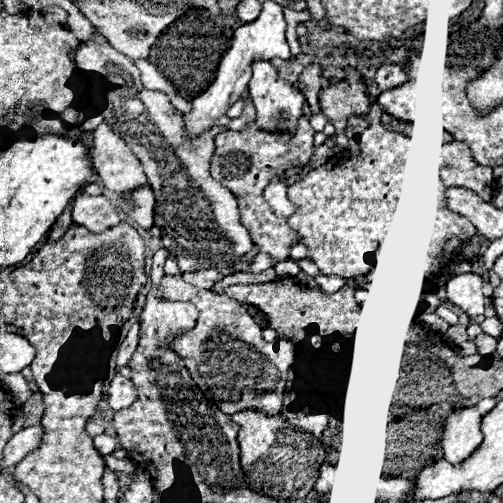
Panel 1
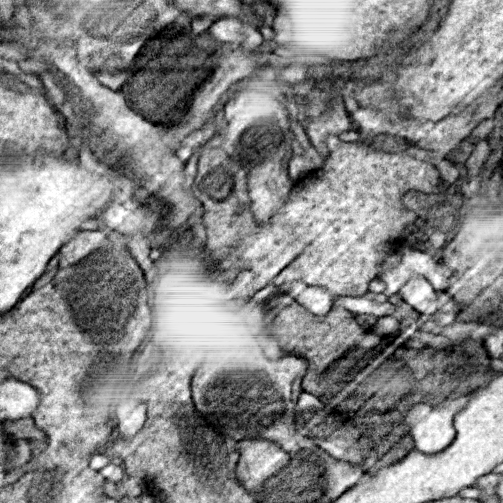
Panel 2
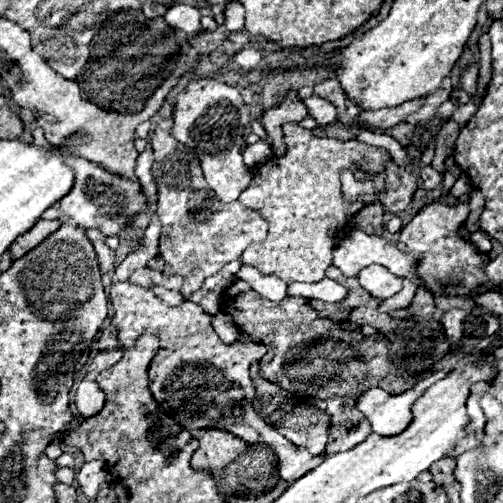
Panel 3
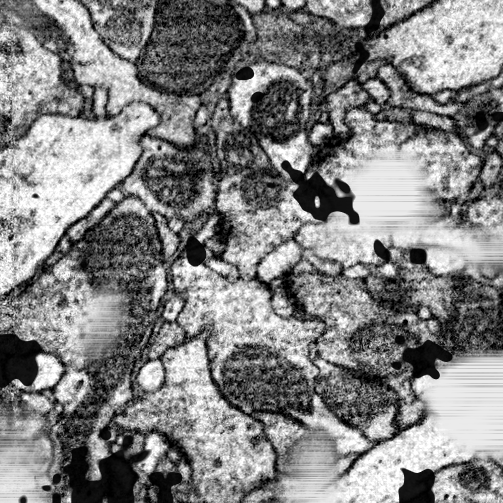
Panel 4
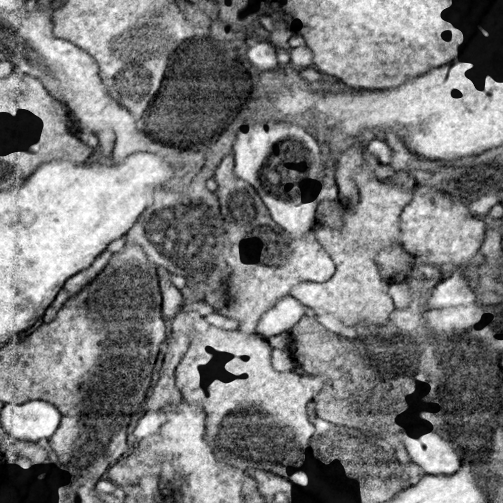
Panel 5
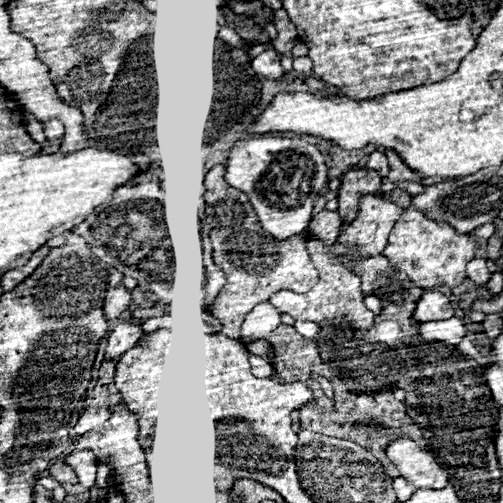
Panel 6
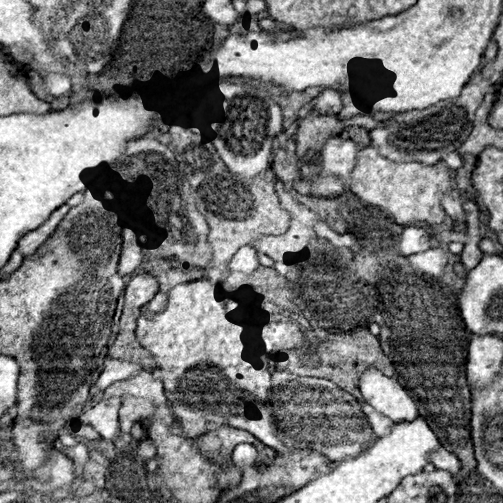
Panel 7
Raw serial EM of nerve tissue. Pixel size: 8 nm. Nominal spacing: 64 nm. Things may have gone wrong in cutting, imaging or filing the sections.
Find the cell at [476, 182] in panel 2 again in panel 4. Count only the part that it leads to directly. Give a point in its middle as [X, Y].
[491, 171]

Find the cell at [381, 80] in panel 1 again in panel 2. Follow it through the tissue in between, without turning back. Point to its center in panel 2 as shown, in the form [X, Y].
[375, 96]

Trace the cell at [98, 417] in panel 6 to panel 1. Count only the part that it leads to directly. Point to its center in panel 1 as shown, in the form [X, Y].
[123, 394]

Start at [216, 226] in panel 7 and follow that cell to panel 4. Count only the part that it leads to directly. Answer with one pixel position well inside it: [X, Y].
[259, 210]

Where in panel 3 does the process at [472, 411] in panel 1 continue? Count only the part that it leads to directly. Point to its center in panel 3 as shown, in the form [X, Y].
[389, 415]

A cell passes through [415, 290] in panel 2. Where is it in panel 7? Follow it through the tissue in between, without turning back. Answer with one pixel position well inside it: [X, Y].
[434, 261]

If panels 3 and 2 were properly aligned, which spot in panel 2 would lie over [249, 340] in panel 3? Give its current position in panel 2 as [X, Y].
[292, 354]

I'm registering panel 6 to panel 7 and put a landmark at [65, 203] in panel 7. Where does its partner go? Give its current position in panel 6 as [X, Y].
[47, 244]

